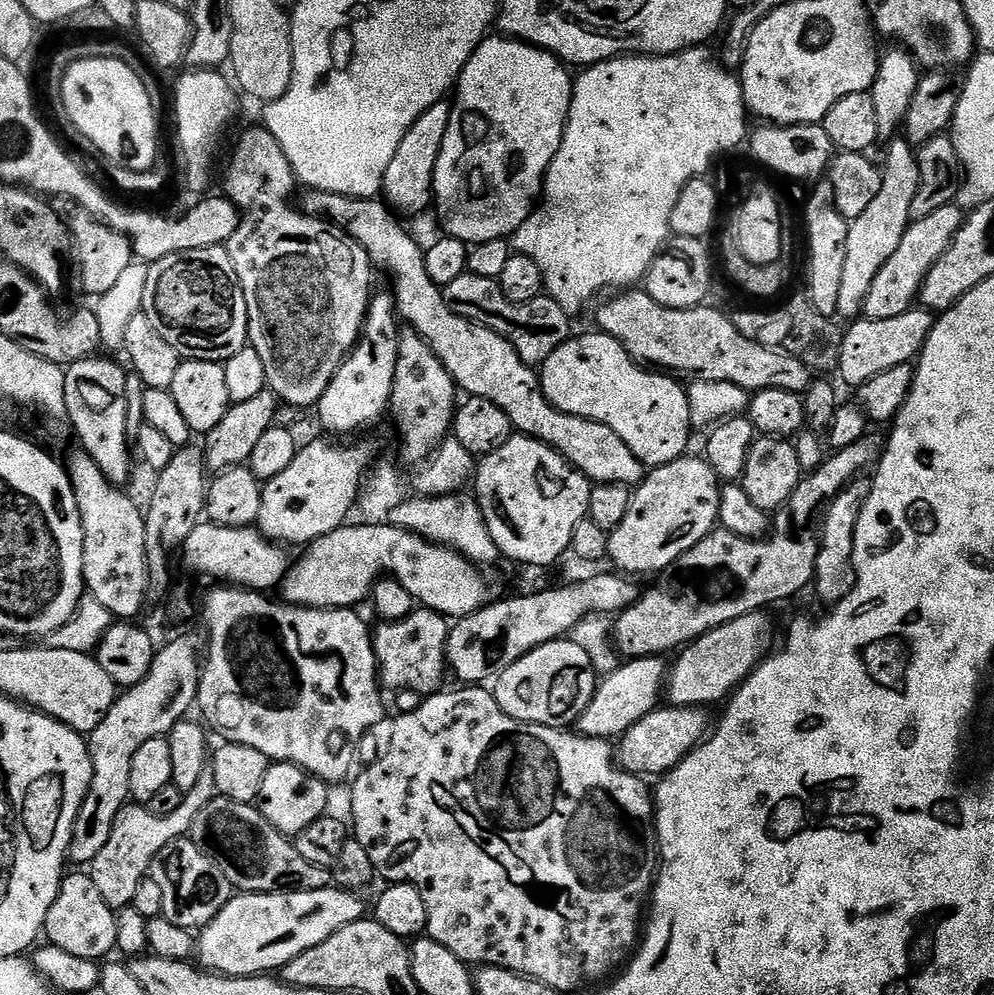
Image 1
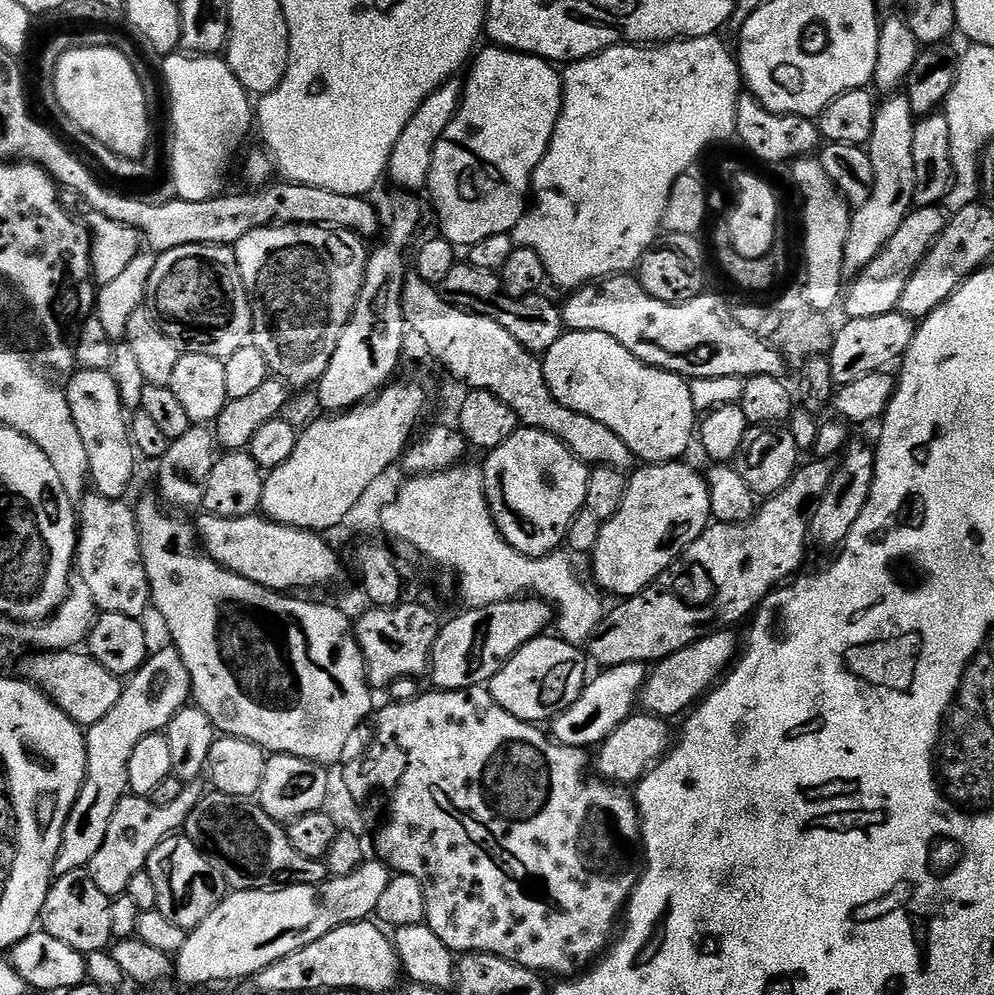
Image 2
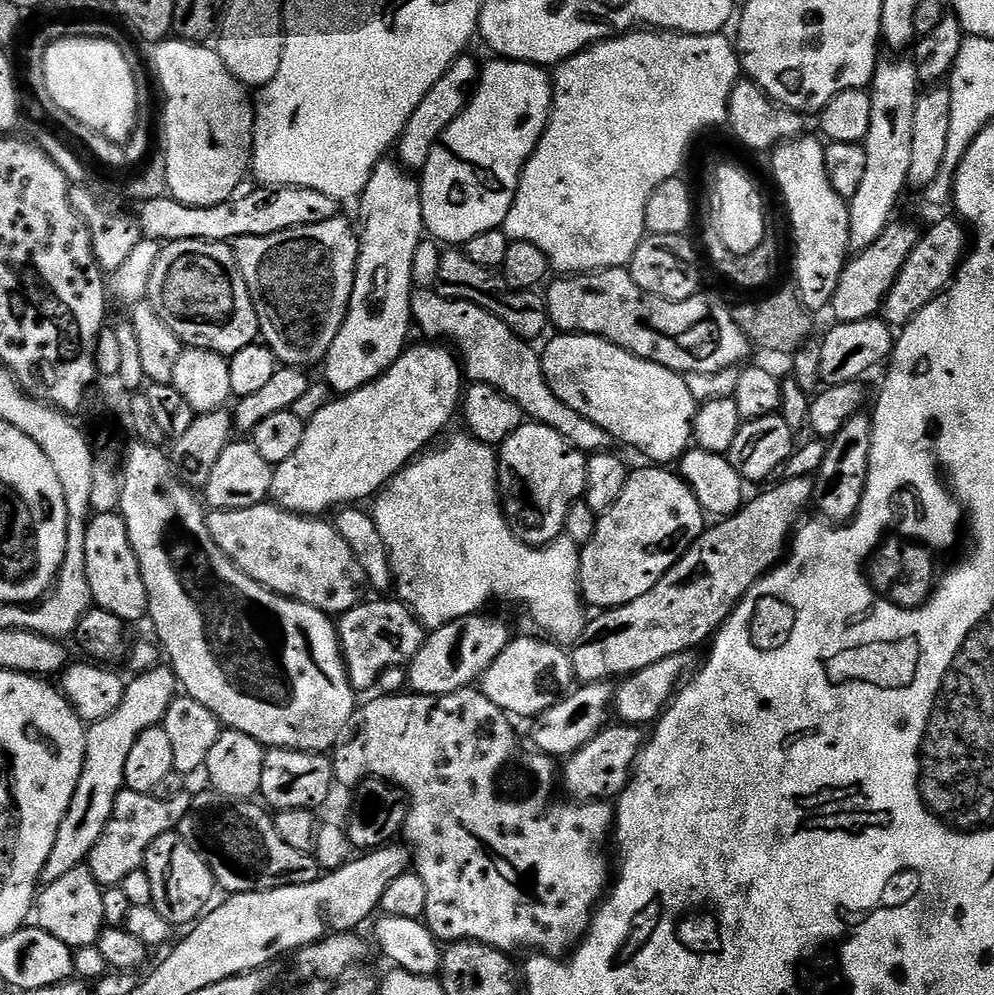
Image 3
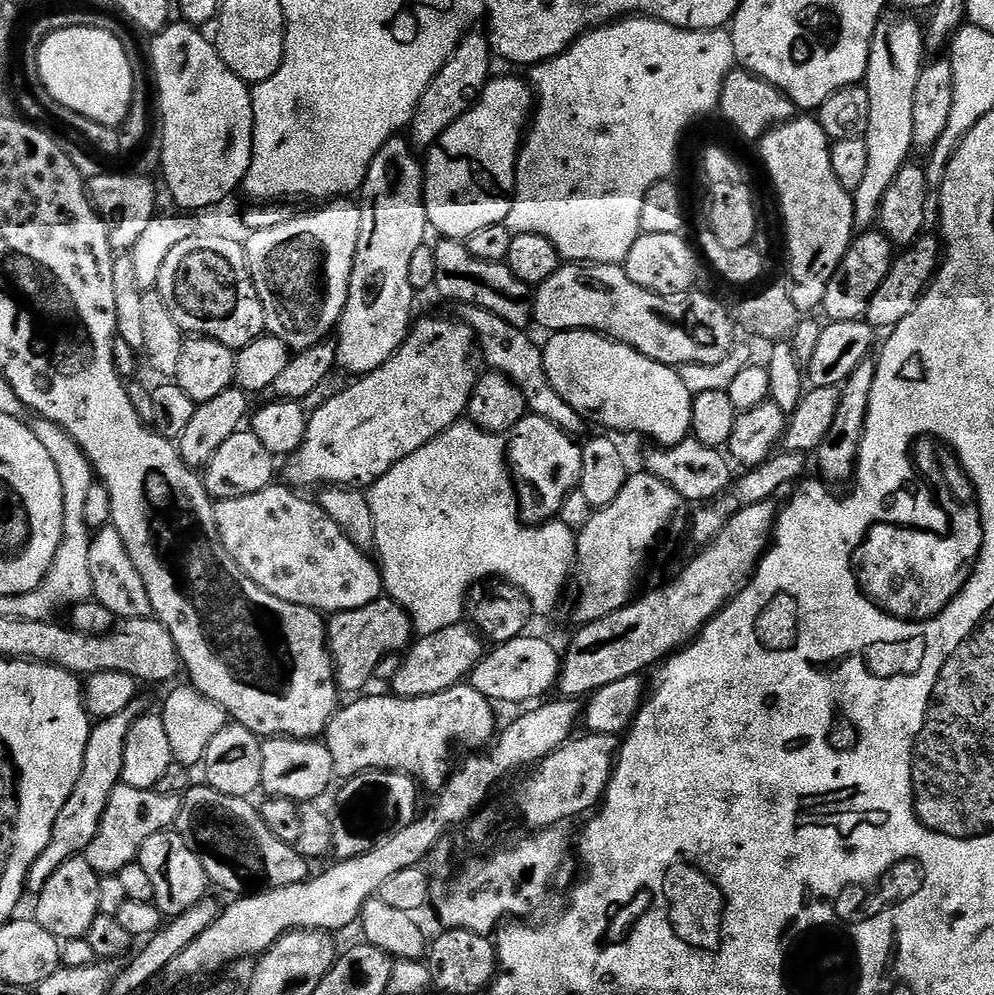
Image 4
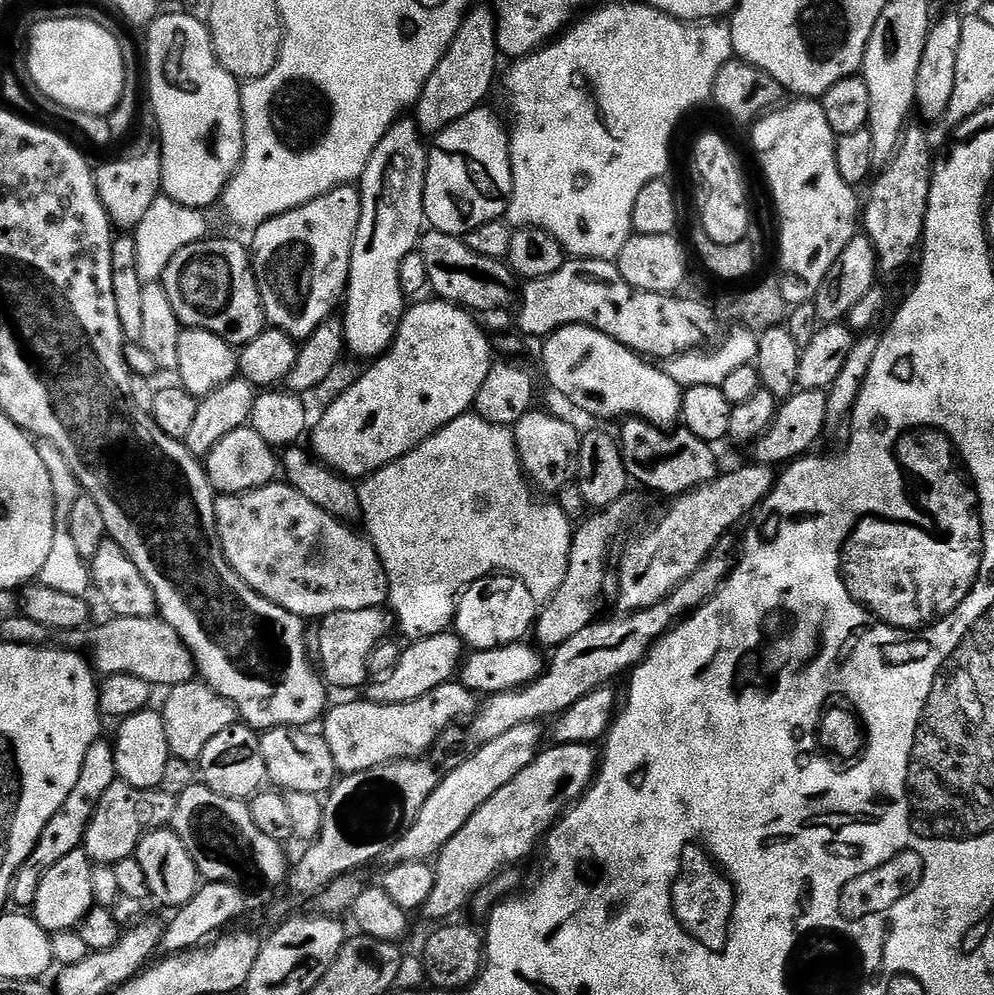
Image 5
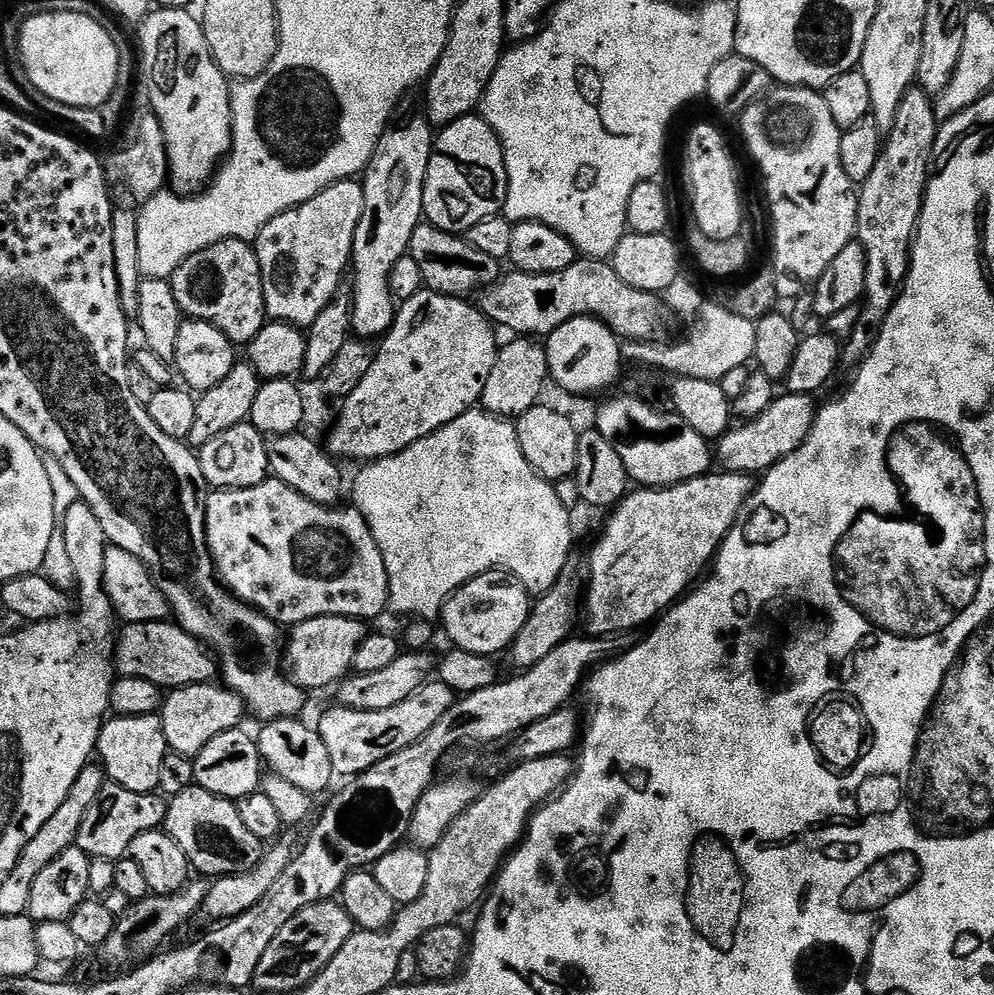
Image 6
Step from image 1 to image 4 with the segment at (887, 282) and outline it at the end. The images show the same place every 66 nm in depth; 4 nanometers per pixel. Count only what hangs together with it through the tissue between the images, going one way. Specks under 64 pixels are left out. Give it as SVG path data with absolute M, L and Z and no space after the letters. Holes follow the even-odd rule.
M864 230L853 239L844 260L834 270L834 278L830 278L830 286L826 286L826 298L822 301L822 312L832 322L850 322L864 317L868 309L868 300L874 298L874 290L882 286L886 274L890 274L894 259L894 245L879 230Z

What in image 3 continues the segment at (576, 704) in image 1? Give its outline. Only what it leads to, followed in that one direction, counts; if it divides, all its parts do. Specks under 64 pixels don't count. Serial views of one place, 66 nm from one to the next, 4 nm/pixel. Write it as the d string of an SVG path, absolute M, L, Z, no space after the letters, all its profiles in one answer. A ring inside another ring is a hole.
M528 636L521 640L511 639L506 650L494 658L490 670L486 670L478 681L478 687L486 694L486 698L513 717L539 716L563 700L577 683L569 649L551 639L540 639L544 640L531 640Z

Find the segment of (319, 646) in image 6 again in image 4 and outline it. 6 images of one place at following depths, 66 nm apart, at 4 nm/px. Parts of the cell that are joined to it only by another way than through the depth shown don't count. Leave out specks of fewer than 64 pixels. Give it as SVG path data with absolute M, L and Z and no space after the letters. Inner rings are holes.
M381 598L379 600L375 600L374 602L370 602L366 606L362 606L358 610L346 610L345 612L335 613L331 617L330 623L327 625L328 629L328 647L332 653L332 662L336 666L336 683L338 685L339 691L341 693L347 694L347 692L356 692L352 694L360 694L365 691L364 688L368 683L373 683L374 677L376 675L376 668L378 665L382 663L388 656L394 656L400 653L403 653L405 649L409 647L413 643L414 640L414 629L412 627L412 619L408 617L406 614L406 610L402 610L402 606L398 606L396 603L392 601L390 598Z

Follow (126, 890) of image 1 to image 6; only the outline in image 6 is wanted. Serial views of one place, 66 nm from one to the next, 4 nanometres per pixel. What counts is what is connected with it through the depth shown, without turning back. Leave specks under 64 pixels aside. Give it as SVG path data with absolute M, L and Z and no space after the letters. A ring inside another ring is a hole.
M105 782L94 806L86 810L86 818L82 818L82 826L78 830L75 847L81 848L93 860L125 859L130 850L130 842L138 838L138 834L157 831L163 825L168 813L168 800L163 795L134 794L134 790L126 790L126 786L118 786Z

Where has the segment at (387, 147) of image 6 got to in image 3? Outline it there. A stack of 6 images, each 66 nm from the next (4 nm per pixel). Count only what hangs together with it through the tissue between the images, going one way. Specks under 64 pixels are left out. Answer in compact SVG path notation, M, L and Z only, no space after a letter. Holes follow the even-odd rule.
M385 158L372 171L372 177L364 187L364 195L359 197L360 216L364 219L364 229L359 229L360 257L354 274L354 290L348 303L348 313L338 330L338 338L330 346L328 356L322 365L323 379L336 394L347 394L374 382L392 367L392 363L404 353L408 340L408 327L413 327L412 294L414 285L414 250L425 239L426 229L422 218L420 186L415 176L403 164L392 158Z

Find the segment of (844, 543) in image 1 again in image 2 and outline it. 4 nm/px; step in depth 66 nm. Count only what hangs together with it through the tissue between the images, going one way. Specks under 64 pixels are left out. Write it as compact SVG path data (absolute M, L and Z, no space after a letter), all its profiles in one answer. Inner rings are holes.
M856 438L849 439L848 447L844 449L836 464L836 473L830 478L830 486L822 494L822 498L816 503L816 507L810 517L810 536L820 548L839 549L844 539L854 530L854 522L866 506L870 498L870 490L876 473L876 454L873 445L863 444Z

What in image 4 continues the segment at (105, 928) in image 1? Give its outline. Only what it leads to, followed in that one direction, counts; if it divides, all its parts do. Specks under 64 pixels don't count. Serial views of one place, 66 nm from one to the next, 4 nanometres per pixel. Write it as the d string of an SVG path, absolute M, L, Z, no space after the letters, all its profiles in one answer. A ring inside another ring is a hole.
M83 855L70 858L70 862L62 862L62 866L54 870L50 882L46 882L46 886L42 886L42 890L35 897L36 923L61 942L85 939L94 918L100 915L98 890L101 879L100 873L94 870L94 866L90 866L90 862L84 860Z

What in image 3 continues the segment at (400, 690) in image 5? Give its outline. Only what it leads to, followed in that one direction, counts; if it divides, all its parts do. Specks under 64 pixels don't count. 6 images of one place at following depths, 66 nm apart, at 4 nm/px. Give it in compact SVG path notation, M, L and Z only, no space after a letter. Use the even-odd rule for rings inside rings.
M477 614L458 618L440 628L427 633L424 645L421 646L411 664L407 665L408 685L418 696L441 696L454 694L463 688L471 688L484 675L486 670L506 650L510 634L508 624L496 616Z

